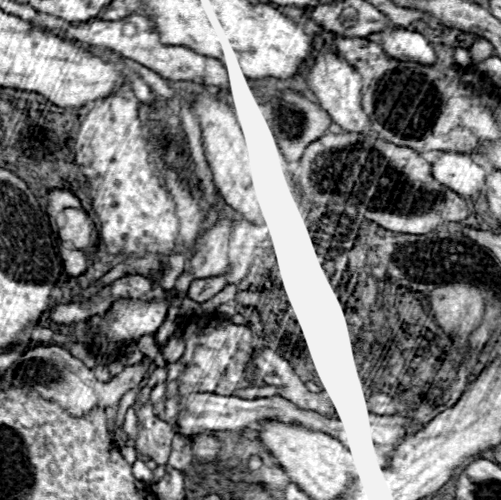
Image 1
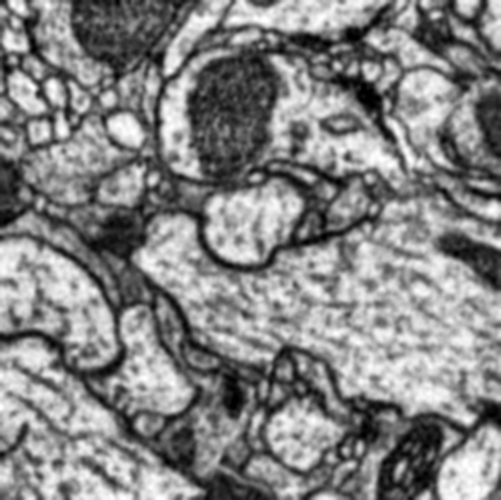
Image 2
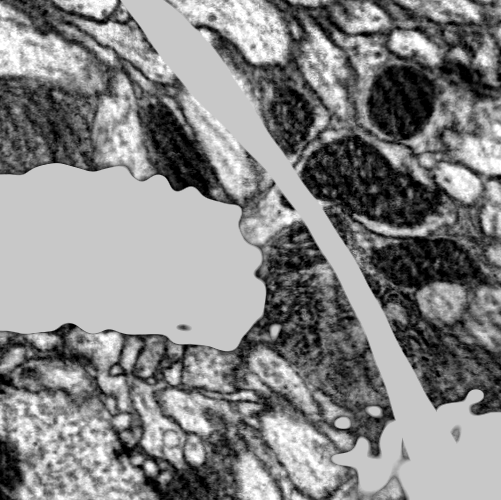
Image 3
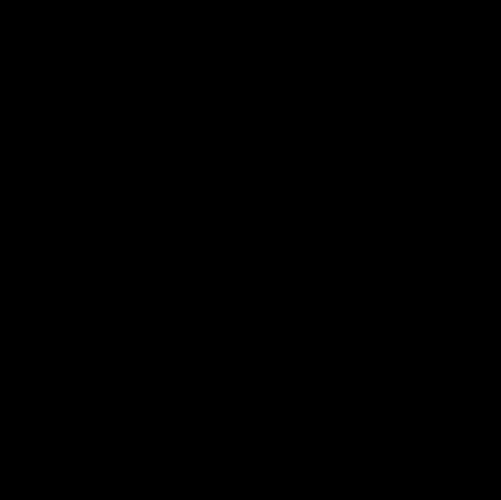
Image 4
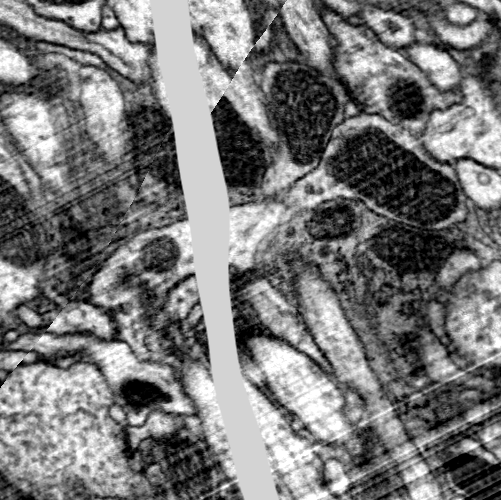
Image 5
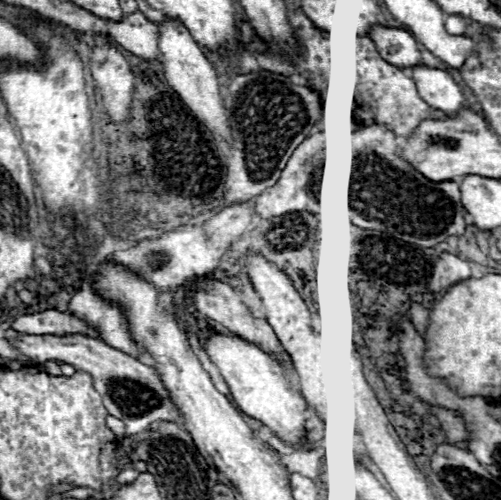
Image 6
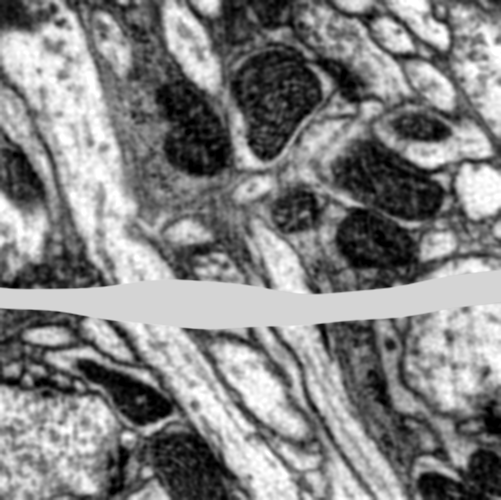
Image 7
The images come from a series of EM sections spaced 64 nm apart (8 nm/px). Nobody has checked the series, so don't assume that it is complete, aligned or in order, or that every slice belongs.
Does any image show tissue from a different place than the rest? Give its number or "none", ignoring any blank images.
2

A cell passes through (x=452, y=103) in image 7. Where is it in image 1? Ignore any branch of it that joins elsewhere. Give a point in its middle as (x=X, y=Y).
(x=405, y=44)

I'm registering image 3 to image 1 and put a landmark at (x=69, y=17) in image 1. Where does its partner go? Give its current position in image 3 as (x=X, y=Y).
(x=85, y=12)

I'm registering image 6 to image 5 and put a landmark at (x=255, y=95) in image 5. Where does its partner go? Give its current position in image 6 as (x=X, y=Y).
(x=222, y=109)

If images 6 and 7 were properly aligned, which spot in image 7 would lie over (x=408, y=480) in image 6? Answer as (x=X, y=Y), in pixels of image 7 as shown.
(x=393, y=494)

